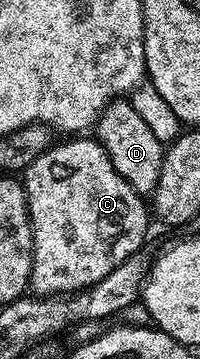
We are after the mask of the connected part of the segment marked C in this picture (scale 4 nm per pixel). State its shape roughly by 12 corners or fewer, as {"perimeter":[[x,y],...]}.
{"perimeter":[[98,140],[24,171],[35,294],[141,250],[147,202]]}

